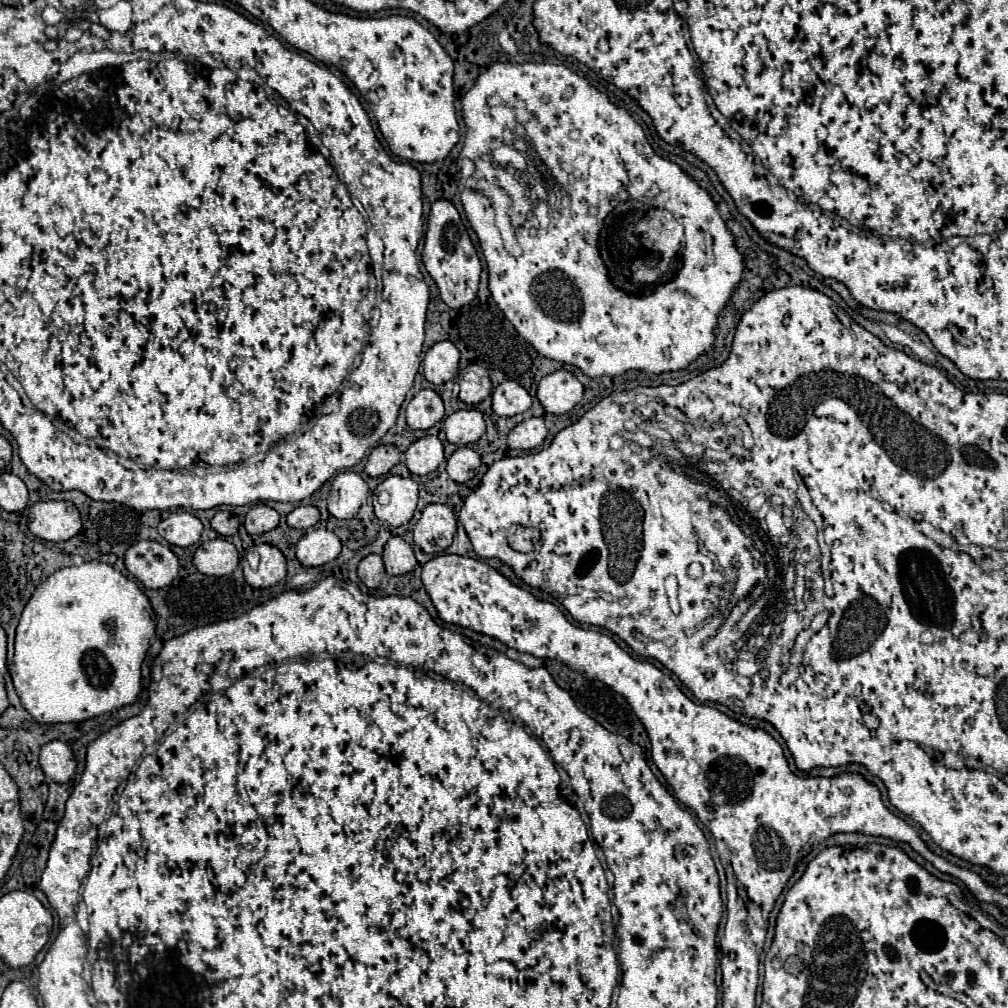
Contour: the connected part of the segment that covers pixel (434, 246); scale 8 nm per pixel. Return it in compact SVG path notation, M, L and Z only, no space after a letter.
M436 200L432 204L432 210L428 214L428 228L426 228L426 236L424 236L422 262L424 262L426 270L430 272L430 276L434 278L442 300L450 308L458 310L476 298L482 264L476 254L476 248L470 242L466 226L460 220L458 210L448 200Z

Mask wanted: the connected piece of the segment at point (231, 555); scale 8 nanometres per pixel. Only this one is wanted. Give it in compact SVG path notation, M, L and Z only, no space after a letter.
M226 538L202 542L194 554L194 566L206 576L228 576L238 568L238 552Z

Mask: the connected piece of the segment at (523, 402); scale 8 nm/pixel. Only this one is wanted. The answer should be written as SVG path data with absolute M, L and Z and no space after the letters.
M506 380L492 392L492 410L498 416L516 416L530 408L530 394L514 380Z

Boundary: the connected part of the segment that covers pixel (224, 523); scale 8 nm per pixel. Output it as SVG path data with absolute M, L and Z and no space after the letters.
M216 512L210 524L212 524L212 530L216 530L220 536L234 536L240 526L238 518L232 516L230 512Z

